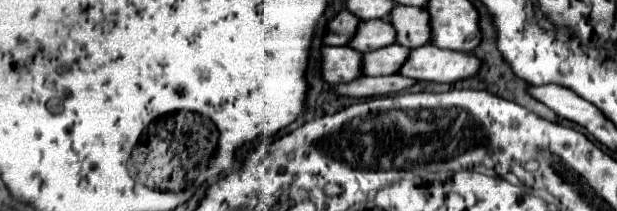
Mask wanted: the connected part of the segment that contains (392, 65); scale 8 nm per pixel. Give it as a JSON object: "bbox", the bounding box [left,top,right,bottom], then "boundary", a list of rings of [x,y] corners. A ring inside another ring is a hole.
{"bbox":[364,44,410,76],"boundary":[[[392,44],[388,48],[380,48],[376,52],[364,54],[364,76],[388,76],[396,74],[410,56],[410,48],[400,44]]]}

